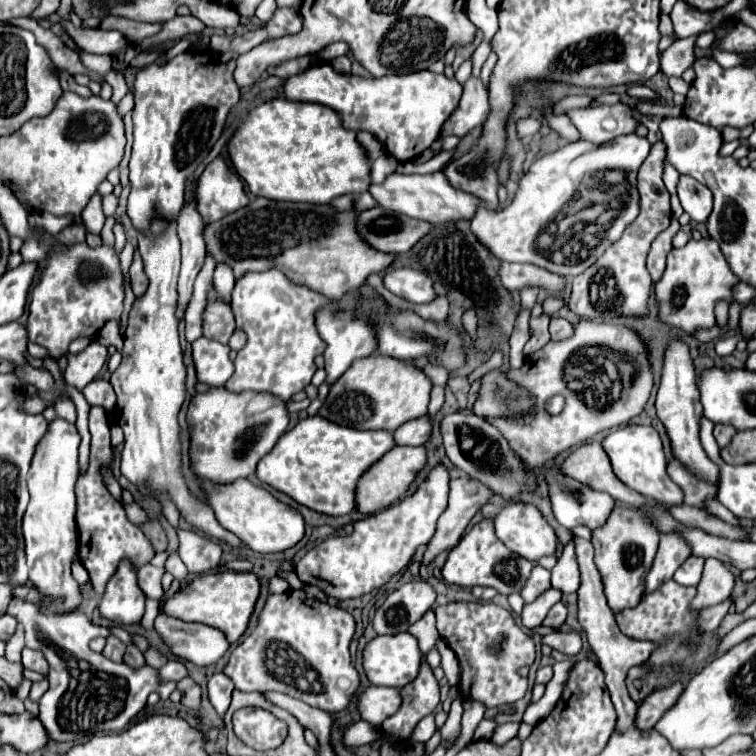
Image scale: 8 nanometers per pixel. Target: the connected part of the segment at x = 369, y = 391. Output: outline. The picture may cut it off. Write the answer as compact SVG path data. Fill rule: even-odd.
M372 354L368 358L356 360L352 368L334 382L318 414L340 426L356 430L396 430L404 422L428 414L430 392L432 380L422 368L408 360Z

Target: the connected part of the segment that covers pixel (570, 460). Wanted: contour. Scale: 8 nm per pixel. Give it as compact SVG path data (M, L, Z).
M588 442L578 446L570 452L570 456L562 462L562 472L566 476L576 478L582 484L588 484L594 490L608 492L614 500L626 502L634 508L638 506L654 506L654 502L646 500L638 492L630 490L626 484L622 484L616 474L612 472L610 458L606 450L602 448L602 442Z

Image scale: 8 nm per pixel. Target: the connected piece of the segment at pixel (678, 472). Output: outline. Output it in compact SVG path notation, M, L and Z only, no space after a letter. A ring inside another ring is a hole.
M676 458L668 462L668 474L684 490L688 506L696 506L696 508L704 510L704 502L718 494L716 484L708 484L706 480L694 476L694 472L688 472L686 466L680 464L680 460L676 460Z

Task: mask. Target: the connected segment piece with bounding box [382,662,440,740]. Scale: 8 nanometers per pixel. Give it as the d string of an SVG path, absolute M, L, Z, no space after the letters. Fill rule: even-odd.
M428 662L422 664L418 678L406 688L402 688L402 708L382 722L382 732L396 734L400 740L406 740L414 726L428 714L432 714L440 704L440 686L432 674Z

